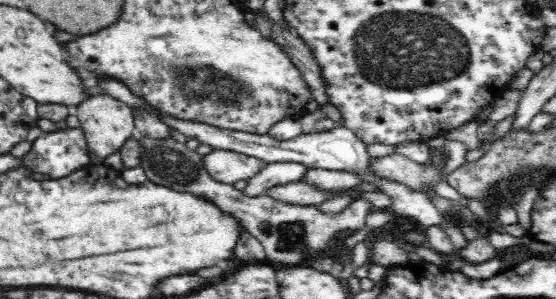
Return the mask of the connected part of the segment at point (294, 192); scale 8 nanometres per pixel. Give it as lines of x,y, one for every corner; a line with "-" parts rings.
298,181
286,185
274,186
270,191
266,191
264,194
288,204
299,203
304,206
314,206
340,192
342,191
336,191
336,193
323,193
323,191
313,189
313,187
307,183
300,183

